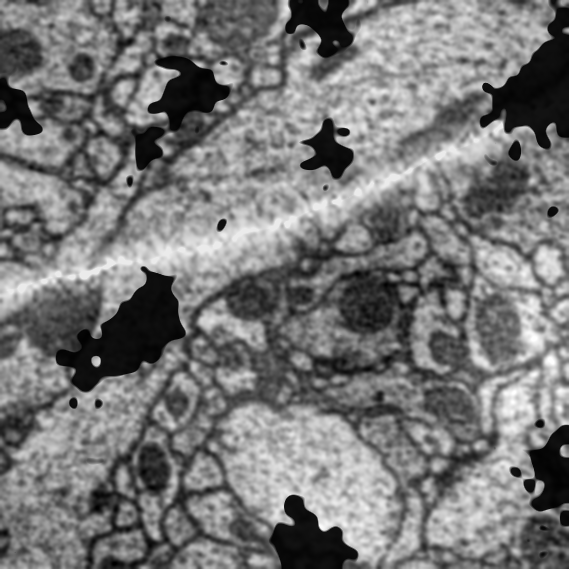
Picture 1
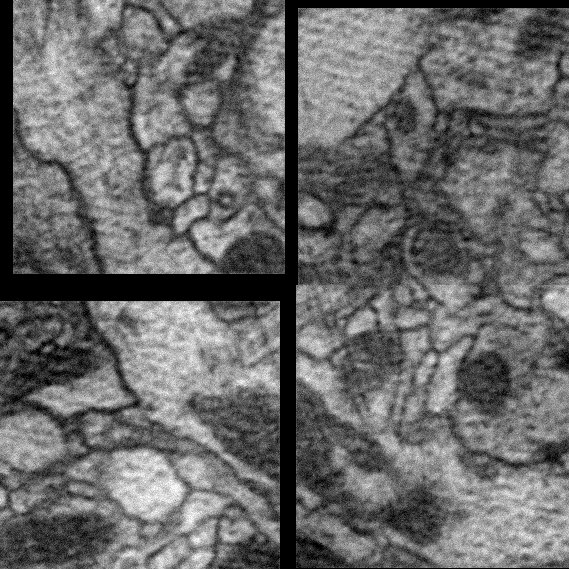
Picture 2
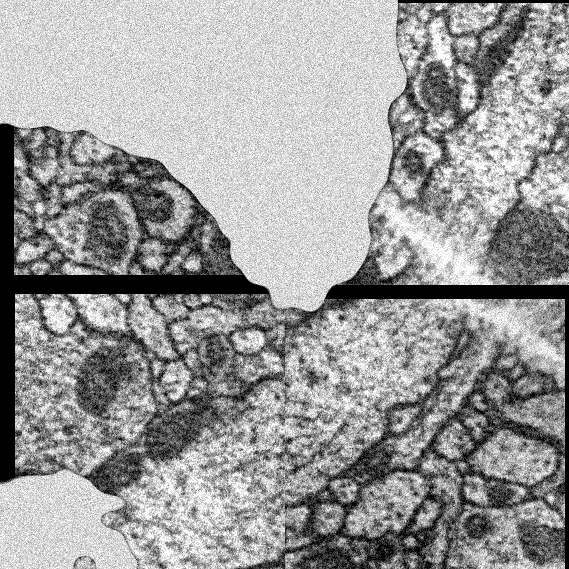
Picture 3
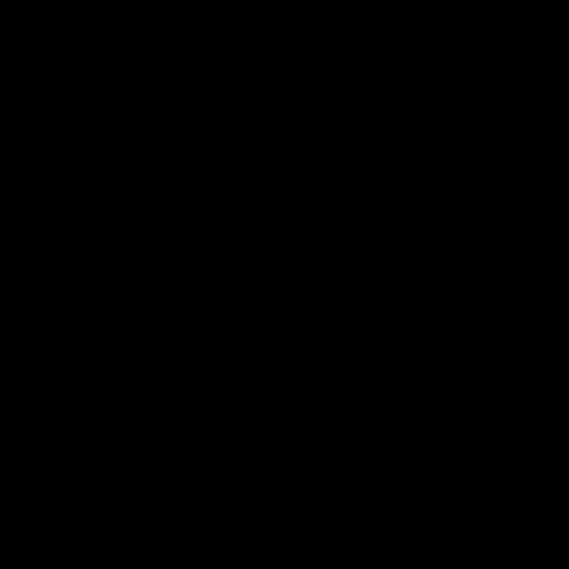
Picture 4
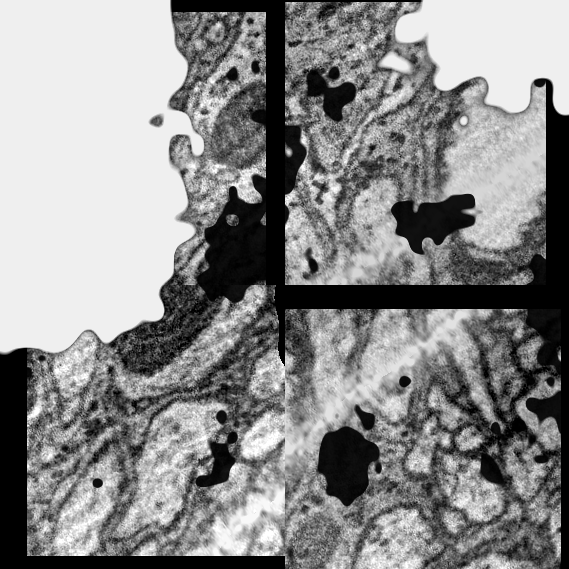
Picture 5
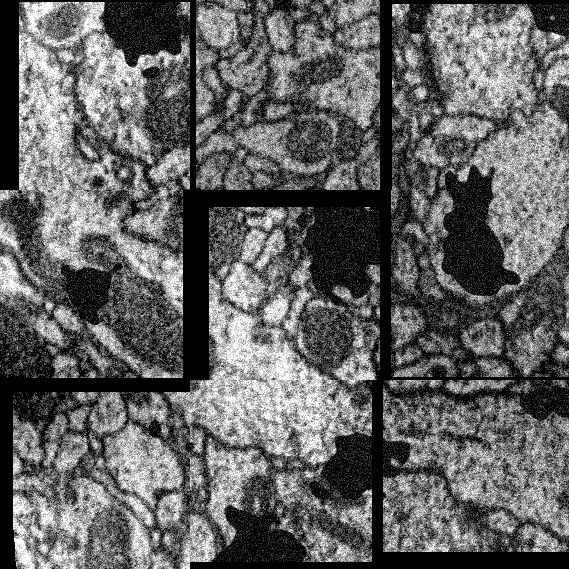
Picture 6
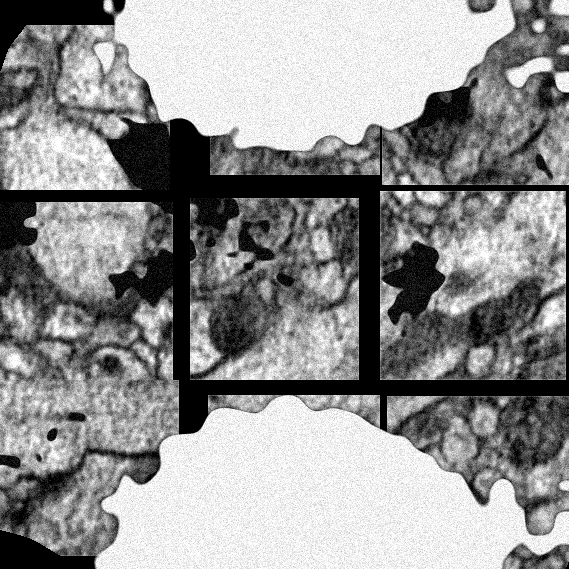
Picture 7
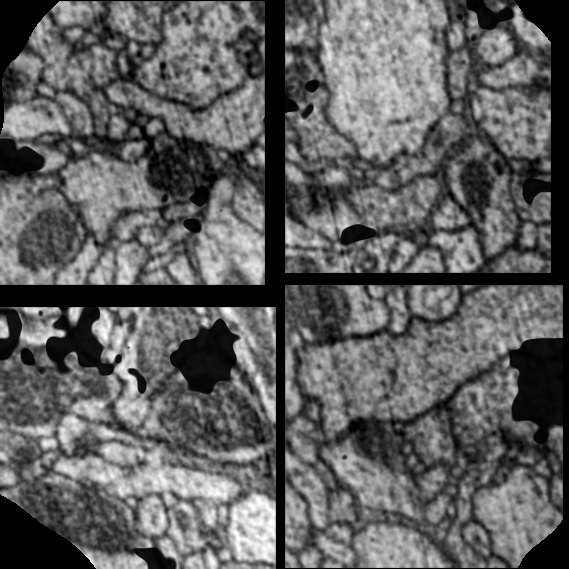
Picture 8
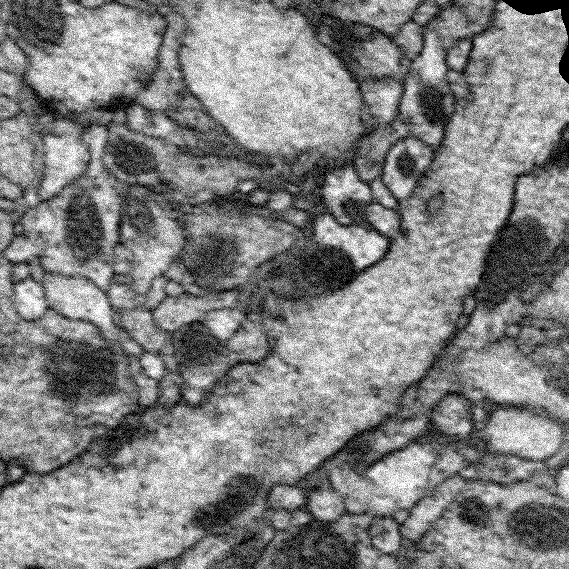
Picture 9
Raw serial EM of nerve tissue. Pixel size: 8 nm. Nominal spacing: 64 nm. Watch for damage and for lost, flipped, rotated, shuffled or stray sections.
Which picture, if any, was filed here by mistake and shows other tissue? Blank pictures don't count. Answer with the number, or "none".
5

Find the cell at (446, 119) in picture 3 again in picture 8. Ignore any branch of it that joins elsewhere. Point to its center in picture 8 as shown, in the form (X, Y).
(463, 256)

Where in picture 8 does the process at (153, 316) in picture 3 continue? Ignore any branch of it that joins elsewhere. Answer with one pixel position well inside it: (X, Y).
(131, 257)

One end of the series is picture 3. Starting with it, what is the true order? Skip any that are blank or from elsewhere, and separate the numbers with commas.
3, 1, 9, 7, 6, 2, 8

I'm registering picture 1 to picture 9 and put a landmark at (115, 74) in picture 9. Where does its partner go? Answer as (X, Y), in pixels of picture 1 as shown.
(469, 488)

